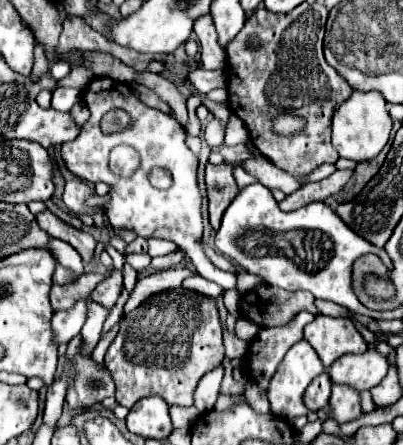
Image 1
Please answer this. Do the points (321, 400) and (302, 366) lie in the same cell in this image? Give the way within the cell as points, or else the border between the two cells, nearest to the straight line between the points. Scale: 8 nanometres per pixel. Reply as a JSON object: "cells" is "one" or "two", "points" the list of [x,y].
{"cells":"two","points":[[309,411],[309,408],[303,401],[304,392],[312,383],[312,380],[316,379],[316,376],[326,371]]}

